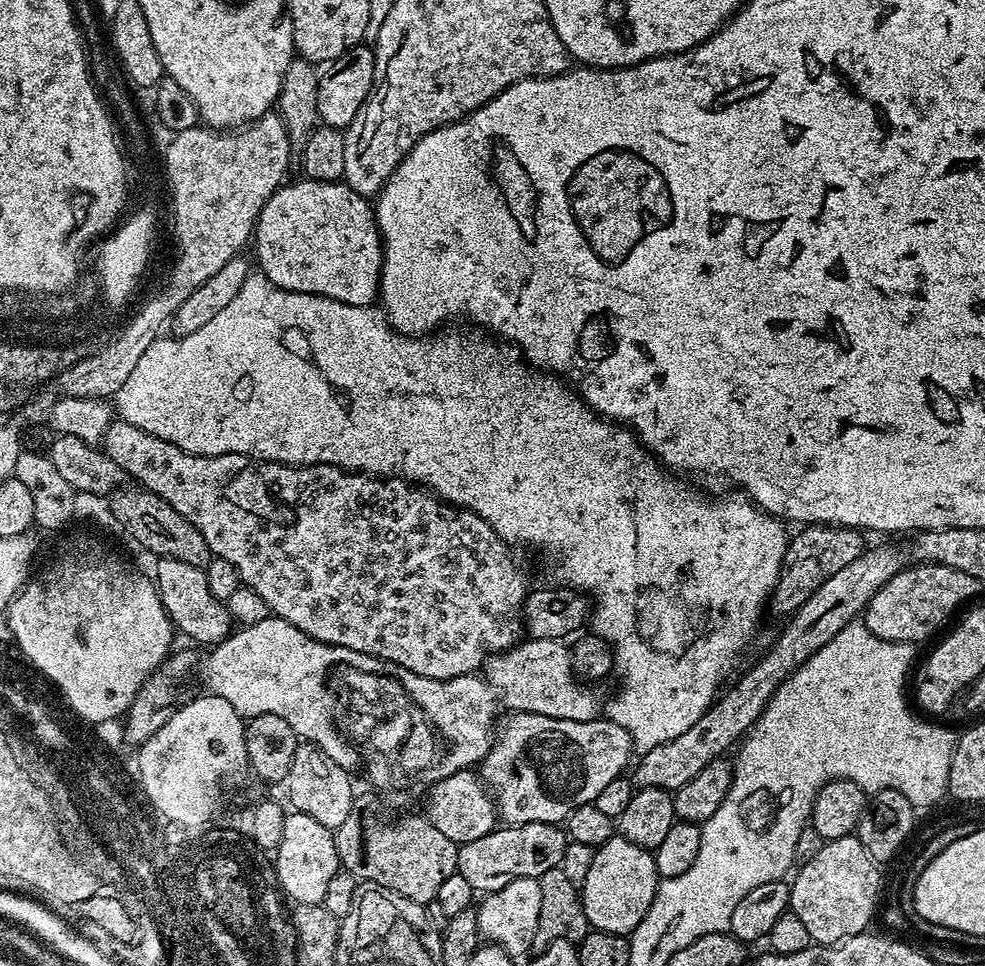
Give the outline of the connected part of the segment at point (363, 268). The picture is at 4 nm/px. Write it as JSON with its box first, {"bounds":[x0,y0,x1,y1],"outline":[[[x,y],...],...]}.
{"bounds":[254,178,384,308],"outline":[[[307,178],[299,179],[294,181],[293,184],[288,182],[277,188],[275,194],[262,206],[260,216],[256,220],[256,231],[254,233],[256,260],[260,263],[257,264],[259,271],[263,272],[270,282],[274,282],[274,286],[278,286],[282,290],[325,296],[331,300],[346,302],[350,306],[358,306],[359,308],[369,307],[380,295],[380,271],[384,261],[384,243],[380,240],[380,227],[376,225],[376,213],[369,197],[358,194],[349,184],[343,182],[318,182]]]}

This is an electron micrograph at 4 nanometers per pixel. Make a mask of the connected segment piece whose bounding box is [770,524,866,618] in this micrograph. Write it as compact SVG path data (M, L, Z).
M810 524L799 529L800 532L788 541L788 549L776 579L776 587L770 597L770 608L777 612L781 618L796 612L838 570L850 566L854 558L858 558L865 550L865 533L854 528L838 528L831 524Z

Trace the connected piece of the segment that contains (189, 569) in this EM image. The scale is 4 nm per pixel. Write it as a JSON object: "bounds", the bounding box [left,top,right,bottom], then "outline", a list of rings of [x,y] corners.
{"bounds":[154,558,234,646],"outline":[[[174,558],[157,559],[154,583],[156,593],[160,595],[166,614],[172,619],[172,627],[177,633],[189,636],[196,646],[208,644],[215,646],[233,631],[234,621],[228,614],[225,601],[220,600],[208,589],[208,572],[198,566],[176,561]]]}

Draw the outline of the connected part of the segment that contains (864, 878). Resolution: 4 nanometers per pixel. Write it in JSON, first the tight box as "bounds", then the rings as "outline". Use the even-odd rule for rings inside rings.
{"bounds":[790,835,880,946],"outline":[[[859,835],[843,836],[837,840],[827,841],[814,858],[803,861],[795,873],[796,881],[791,881],[792,898],[790,910],[798,918],[802,918],[802,923],[806,925],[806,930],[810,930],[810,938],[820,946],[835,946],[848,939],[849,936],[858,936],[865,931],[864,928],[878,912],[878,902],[880,896],[880,872],[877,861],[872,859],[872,855],[862,846]]]}

